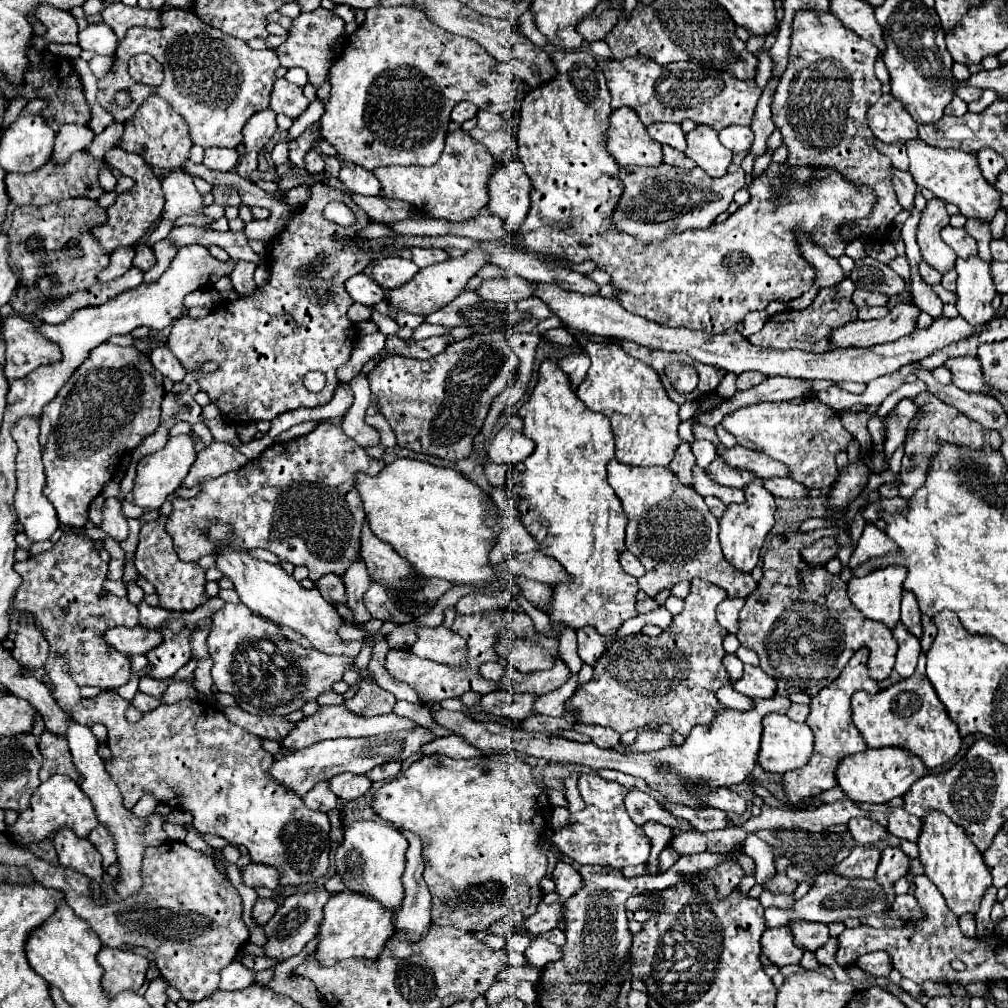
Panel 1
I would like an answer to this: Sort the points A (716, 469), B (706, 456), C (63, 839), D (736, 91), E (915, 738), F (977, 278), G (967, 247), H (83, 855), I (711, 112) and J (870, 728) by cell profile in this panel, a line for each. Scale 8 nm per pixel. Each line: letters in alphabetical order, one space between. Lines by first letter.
A
B
C H
D I
E J
F
G

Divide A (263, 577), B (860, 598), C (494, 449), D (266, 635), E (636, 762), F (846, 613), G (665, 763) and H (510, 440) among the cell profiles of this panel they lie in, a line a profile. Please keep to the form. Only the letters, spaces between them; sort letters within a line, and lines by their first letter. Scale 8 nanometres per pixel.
A
B
C H
D
E G
F

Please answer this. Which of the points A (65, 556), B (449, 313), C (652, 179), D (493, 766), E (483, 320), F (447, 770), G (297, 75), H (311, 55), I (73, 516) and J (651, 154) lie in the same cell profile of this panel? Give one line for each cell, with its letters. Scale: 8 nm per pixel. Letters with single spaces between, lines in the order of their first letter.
A
B E
C
D F
G
H
I
J

